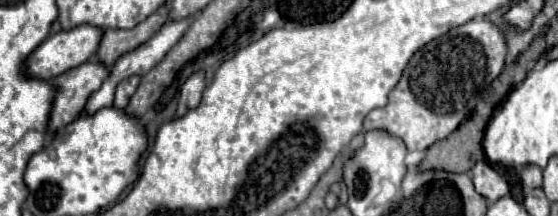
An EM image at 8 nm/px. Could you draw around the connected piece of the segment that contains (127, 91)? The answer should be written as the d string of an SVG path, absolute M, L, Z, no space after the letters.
M129 76L129 78L125 78L125 80L119 82L117 92L115 92L115 108L117 110L123 110L129 104L129 98L133 96L133 92L139 86L139 80L141 80L139 76Z

